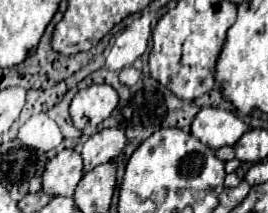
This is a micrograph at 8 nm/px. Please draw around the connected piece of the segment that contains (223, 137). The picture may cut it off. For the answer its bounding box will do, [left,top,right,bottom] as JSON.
[190,108,248,150]

